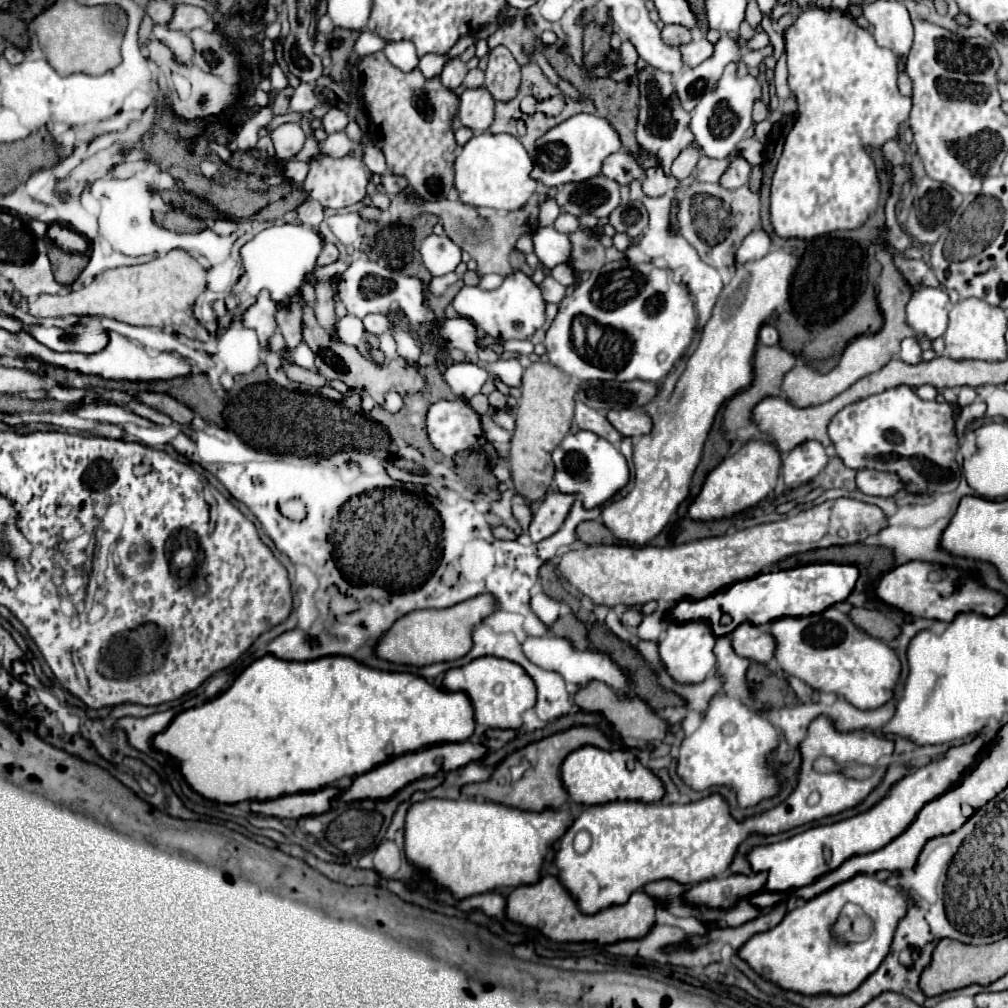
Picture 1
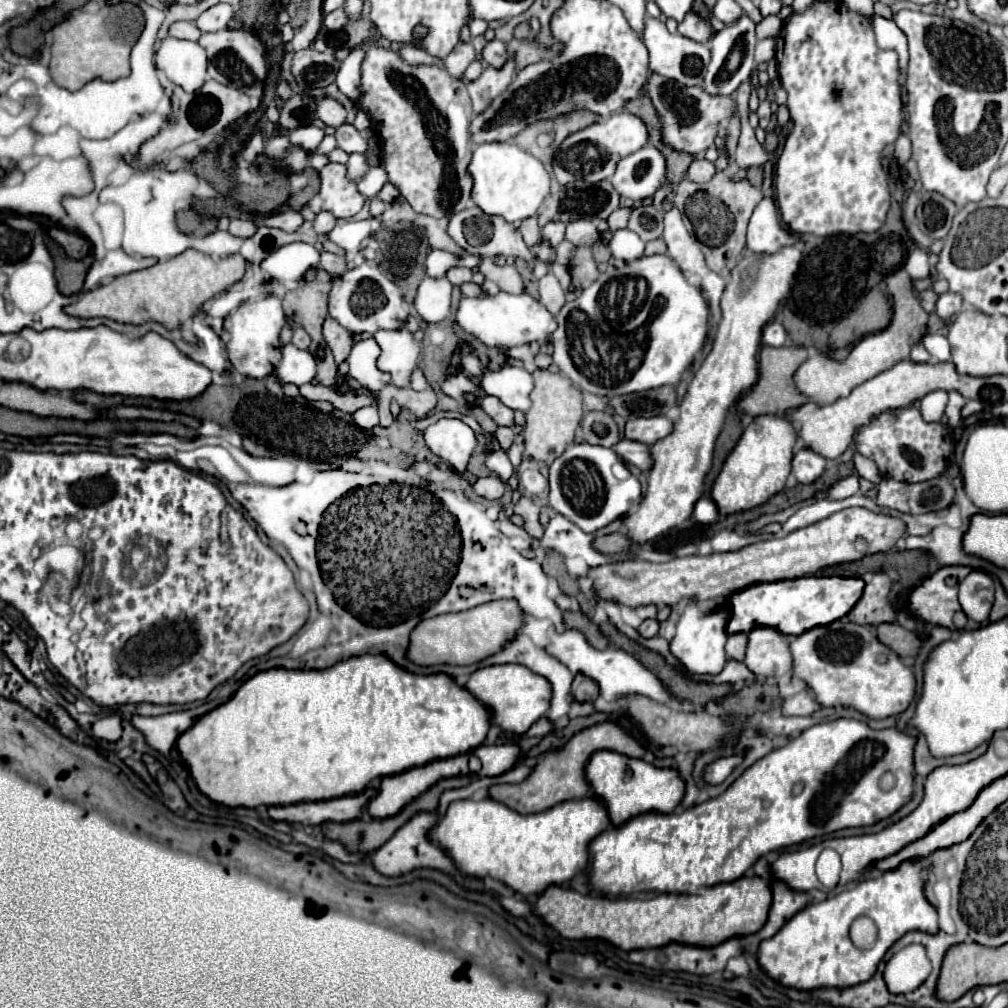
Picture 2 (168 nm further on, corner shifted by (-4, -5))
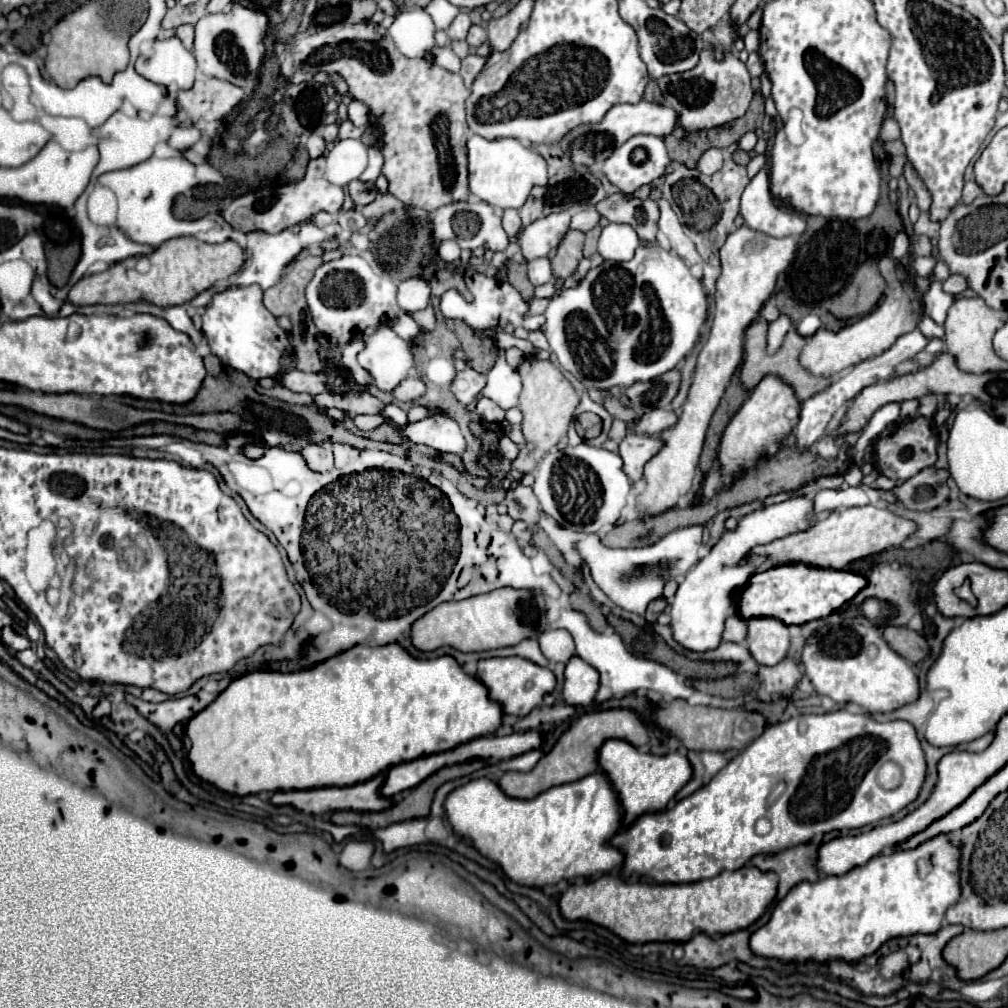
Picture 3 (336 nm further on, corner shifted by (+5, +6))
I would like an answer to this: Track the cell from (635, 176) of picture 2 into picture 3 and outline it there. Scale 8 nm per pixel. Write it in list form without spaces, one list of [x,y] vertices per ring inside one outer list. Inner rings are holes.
[[[633,135],[629,141],[625,141],[605,159],[603,173],[615,187],[619,187],[621,193],[633,195],[641,185],[649,185],[657,177],[663,177],[667,165],[669,165],[669,157],[663,139],[655,135]]]

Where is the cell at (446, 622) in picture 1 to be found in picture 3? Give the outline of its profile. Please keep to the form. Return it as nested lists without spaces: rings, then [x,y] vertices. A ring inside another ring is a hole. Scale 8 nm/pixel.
[[[501,587],[491,593],[469,597],[465,601],[441,603],[413,623],[413,645],[421,651],[433,651],[437,647],[453,647],[467,651],[489,651],[499,647],[517,645],[523,639],[537,639],[547,629],[545,597],[541,591]]]

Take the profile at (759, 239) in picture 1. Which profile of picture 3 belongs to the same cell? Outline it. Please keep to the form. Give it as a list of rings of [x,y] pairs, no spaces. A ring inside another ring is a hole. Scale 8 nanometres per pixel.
[[[763,167],[741,195],[741,215],[745,223],[771,237],[797,237],[807,229],[805,217],[777,201],[769,191],[769,171]]]

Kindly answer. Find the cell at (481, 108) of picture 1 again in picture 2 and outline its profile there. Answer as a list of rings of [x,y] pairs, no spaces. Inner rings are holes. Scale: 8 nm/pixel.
[[[508,60],[502,70],[486,68],[482,76],[474,82],[468,82],[468,94],[474,104],[474,114],[484,112],[494,98],[498,98],[512,82],[514,76],[514,60]]]

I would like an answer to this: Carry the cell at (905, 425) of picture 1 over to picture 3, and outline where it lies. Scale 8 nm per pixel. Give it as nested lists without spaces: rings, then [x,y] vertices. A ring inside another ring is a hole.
[[[917,417],[911,423],[899,423],[899,427],[887,427],[883,431],[883,437],[877,437],[877,461],[879,471],[883,471],[885,477],[895,481],[907,481],[909,477],[917,475],[921,469],[935,465],[937,461],[937,437],[935,429],[925,417]]]

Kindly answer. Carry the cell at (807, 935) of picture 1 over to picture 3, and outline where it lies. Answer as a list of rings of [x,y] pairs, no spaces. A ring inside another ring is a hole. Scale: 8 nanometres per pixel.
[[[937,835],[917,849],[903,849],[891,855],[877,855],[859,867],[853,867],[845,875],[827,875],[815,883],[801,881],[795,885],[785,899],[781,899],[771,913],[767,925],[751,935],[751,949],[761,957],[775,957],[781,961],[857,961],[865,955],[875,953],[885,941],[895,937],[909,937],[917,933],[937,933],[945,911],[955,905],[961,897],[961,885],[957,881],[961,865],[961,845],[951,843],[947,835]]]

